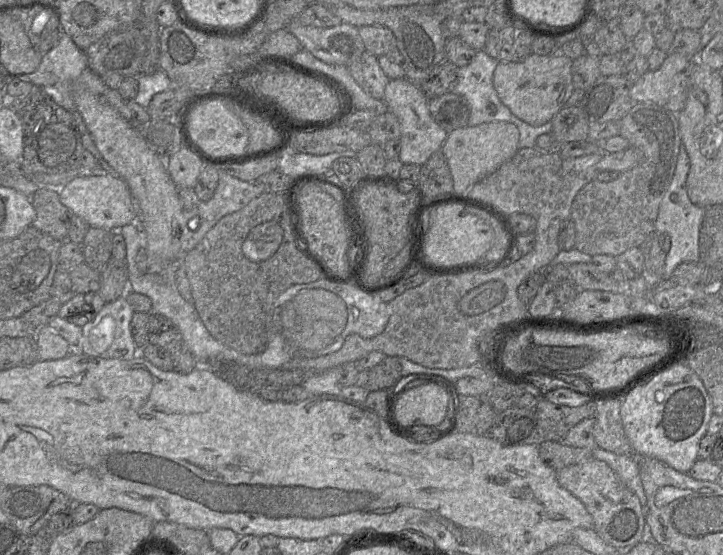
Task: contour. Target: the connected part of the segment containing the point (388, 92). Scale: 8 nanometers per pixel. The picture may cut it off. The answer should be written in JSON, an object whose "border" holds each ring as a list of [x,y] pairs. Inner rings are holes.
{"border":[[[407,78],[391,79],[385,87],[383,101],[400,123],[400,153],[402,164],[423,165],[433,153],[441,150],[448,133],[432,118],[428,97],[420,86]]]}

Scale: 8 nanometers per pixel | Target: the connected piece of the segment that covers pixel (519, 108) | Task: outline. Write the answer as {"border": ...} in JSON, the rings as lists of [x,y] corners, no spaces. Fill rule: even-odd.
{"border":[[[557,52],[552,55],[531,53],[519,62],[498,62],[492,77],[494,90],[515,117],[531,126],[541,126],[551,122],[573,92],[572,61]]]}

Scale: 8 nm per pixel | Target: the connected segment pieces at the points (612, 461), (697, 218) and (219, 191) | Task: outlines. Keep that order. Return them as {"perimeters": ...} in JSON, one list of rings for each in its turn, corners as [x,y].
{"perimeters":[[[[595,448],[592,450],[592,458],[604,461],[611,467],[625,486],[638,497],[642,507],[645,509],[646,516],[647,499],[643,489],[636,456],[619,455],[602,448]]],[[[681,144],[671,183],[659,205],[658,216],[655,221],[655,231],[665,233],[671,239],[671,247],[667,253],[662,271],[662,280],[669,279],[678,265],[686,262],[700,261],[699,236],[705,208],[693,204],[688,196],[686,180],[689,168],[688,153]]],[[[219,168],[219,181],[214,196],[209,201],[201,201],[198,206],[201,225],[188,241],[188,251],[193,249],[221,218],[242,209],[263,192],[264,188],[257,183],[240,180],[227,173],[224,169]]]]}

